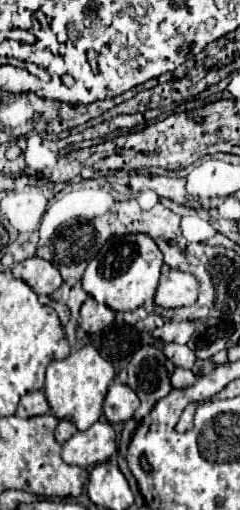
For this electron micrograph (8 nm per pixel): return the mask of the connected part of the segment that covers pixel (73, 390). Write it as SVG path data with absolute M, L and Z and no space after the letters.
M86 345L78 351L72 351L66 359L52 361L46 369L46 383L44 383L44 395L50 403L50 411L58 419L74 421L74 425L80 431L86 431L90 425L94 425L100 419L102 413L102 401L106 397L106 391L114 379L116 371L110 361L102 359L96 347Z

